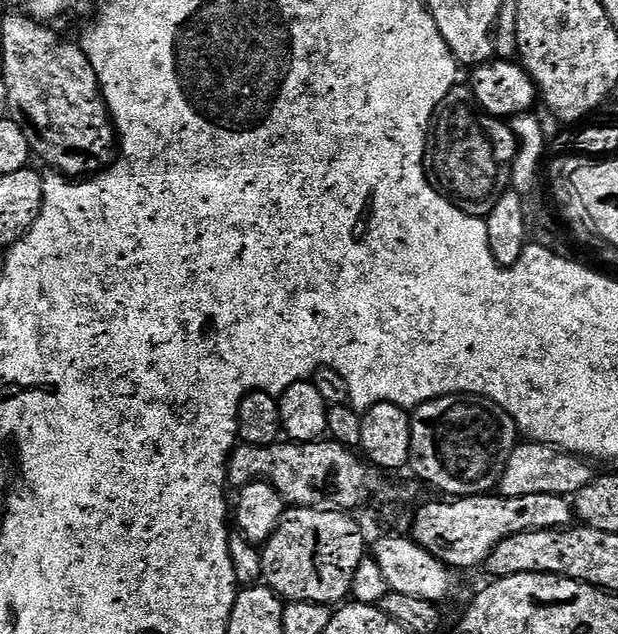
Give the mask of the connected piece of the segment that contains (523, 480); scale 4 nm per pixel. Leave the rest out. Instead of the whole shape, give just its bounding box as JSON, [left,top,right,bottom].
[500,441,596,499]

